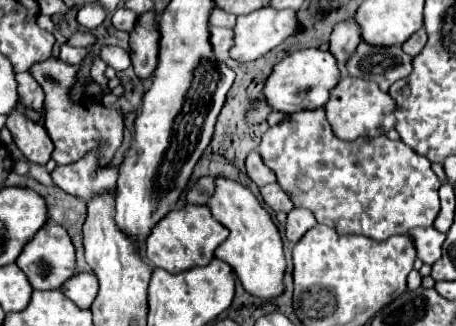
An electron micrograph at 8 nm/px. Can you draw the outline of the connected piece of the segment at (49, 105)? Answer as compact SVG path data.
M49 58L43 64L35 64L31 70L33 78L41 84L45 92L45 128L53 140L53 154L51 158L57 164L73 164L75 160L83 158L91 148L99 144L99 140L105 144L103 152L99 152L99 162L107 164L113 160L115 150L121 146L123 140L123 112L105 108L101 102L91 102L91 110L87 110L87 102L73 104L69 100L69 88L75 82L77 66L69 66L61 62L59 58Z

